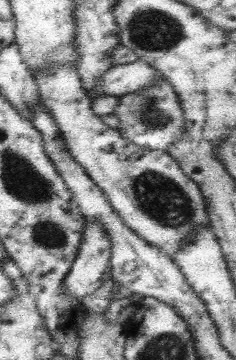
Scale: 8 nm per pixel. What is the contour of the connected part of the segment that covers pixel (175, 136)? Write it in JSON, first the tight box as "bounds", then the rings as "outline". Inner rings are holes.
{"bounds":[113,74,185,150],"outline":[[[161,74],[150,87],[121,96],[113,115],[120,120],[118,132],[124,139],[151,150],[165,150],[185,134],[183,107],[180,105],[179,95]]]}

